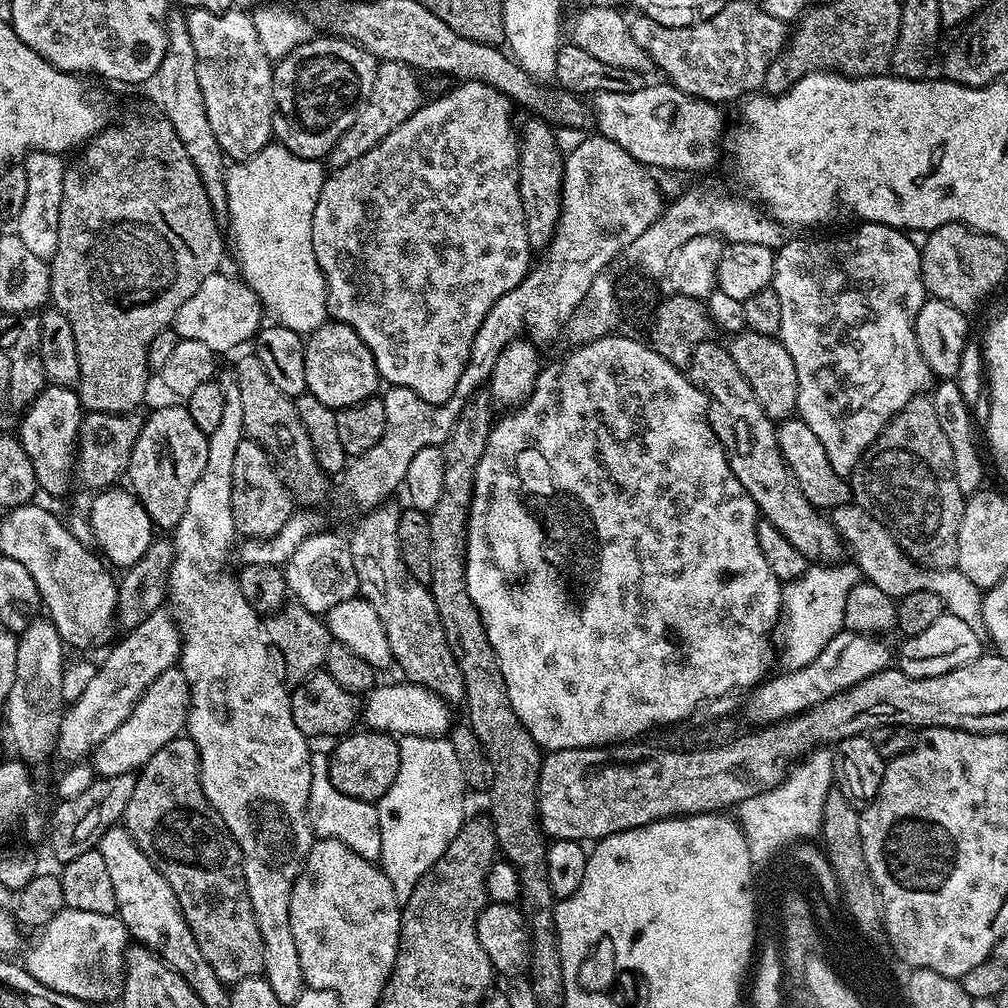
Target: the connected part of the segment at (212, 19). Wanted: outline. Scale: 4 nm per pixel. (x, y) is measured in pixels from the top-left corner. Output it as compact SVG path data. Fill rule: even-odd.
M194 8L186 19L194 54L198 54L198 86L202 86L210 130L214 130L214 138L218 138L218 146L229 161L249 160L273 139L273 61L262 50L258 30L254 30L247 11L212 12L208 8Z

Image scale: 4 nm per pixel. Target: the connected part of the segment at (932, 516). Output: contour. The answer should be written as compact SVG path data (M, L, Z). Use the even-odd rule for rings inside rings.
M917 394L910 402L906 402L906 406L900 413L880 431L878 438L864 451L863 456L860 457L860 461L852 469L850 487L854 503L859 508L864 508L874 518L878 518L878 522L882 522L888 527L892 535L899 540L900 547L916 563L924 565L925 568L956 567L956 563L958 562L958 526L962 526L962 514L964 513L964 501L966 498L958 490L958 478L954 478L954 450L950 450L950 438L946 438L946 430L942 430L942 426L938 422L938 414L932 405L931 395Z

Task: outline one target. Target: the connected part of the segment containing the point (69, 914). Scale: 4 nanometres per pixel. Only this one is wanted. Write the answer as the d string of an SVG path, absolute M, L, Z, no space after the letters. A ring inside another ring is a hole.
M68 908L39 929L36 941L24 952L26 971L42 986L96 1006L103 1000L121 999L124 991L124 954L130 947L128 928L119 915L90 914Z

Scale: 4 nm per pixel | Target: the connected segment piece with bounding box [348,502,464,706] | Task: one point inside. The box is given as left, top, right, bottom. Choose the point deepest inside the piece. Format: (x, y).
(418, 644)

